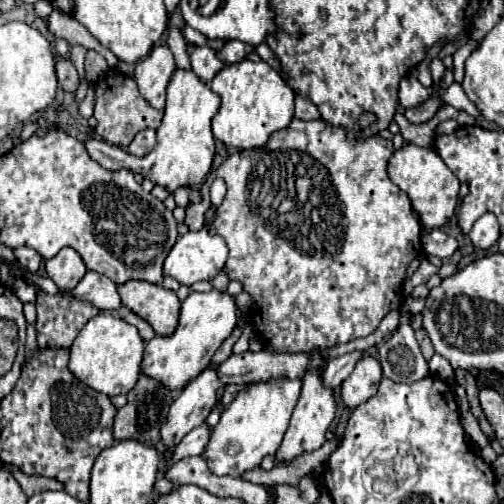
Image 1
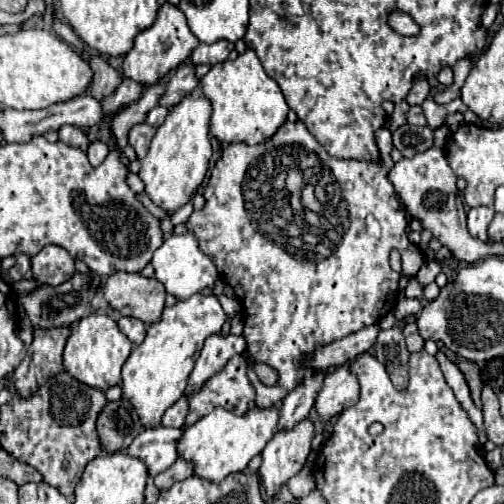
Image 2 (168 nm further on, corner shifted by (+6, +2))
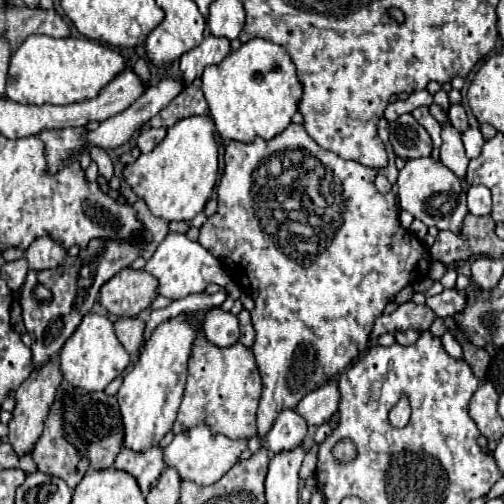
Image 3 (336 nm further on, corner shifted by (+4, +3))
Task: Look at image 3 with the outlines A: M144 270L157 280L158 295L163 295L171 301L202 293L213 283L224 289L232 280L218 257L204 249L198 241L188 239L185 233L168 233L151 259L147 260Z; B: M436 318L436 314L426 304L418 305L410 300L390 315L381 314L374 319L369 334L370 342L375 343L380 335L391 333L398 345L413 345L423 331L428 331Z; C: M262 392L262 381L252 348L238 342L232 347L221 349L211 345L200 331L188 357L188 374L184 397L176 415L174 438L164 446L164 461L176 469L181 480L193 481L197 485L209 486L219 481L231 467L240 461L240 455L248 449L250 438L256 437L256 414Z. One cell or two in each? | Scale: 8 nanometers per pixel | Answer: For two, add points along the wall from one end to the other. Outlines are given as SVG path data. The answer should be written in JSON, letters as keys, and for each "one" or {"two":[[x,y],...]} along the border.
{"A":"one","B":{"two":[[393,333],[407,328],[414,328],[420,333]]},"C":{"two":[[174,434],[204,422],[214,432],[224,434],[230,438],[249,438]]}}

